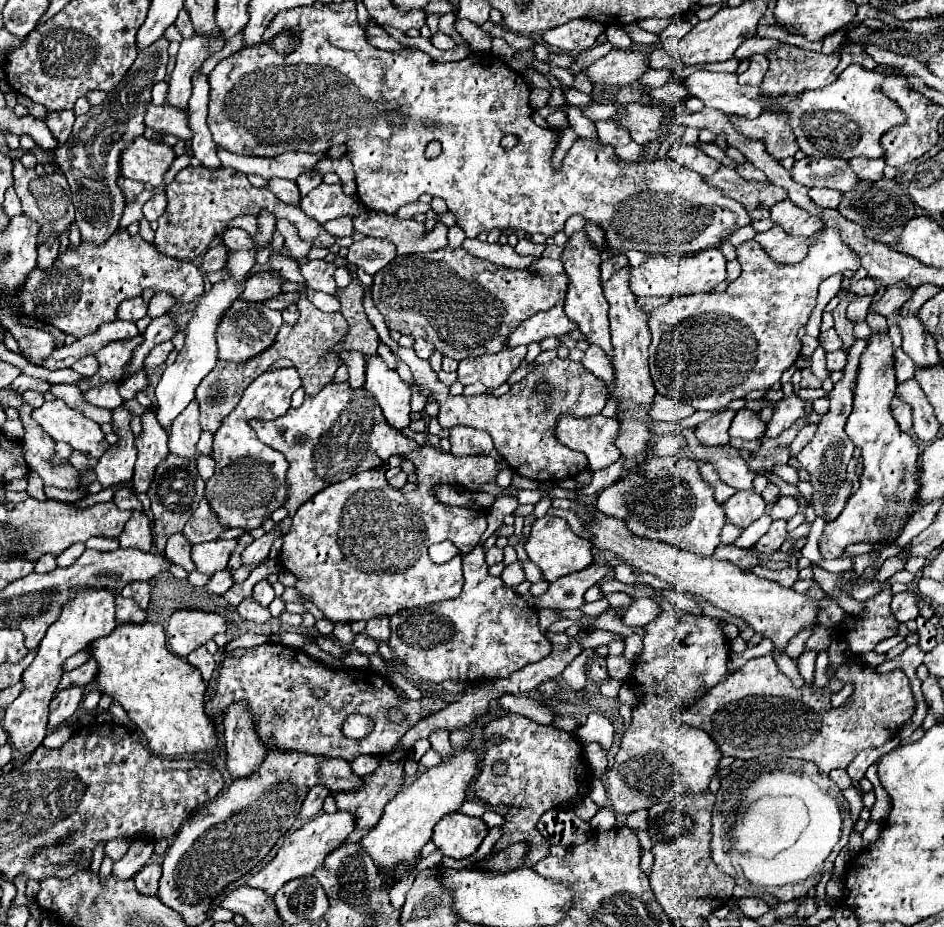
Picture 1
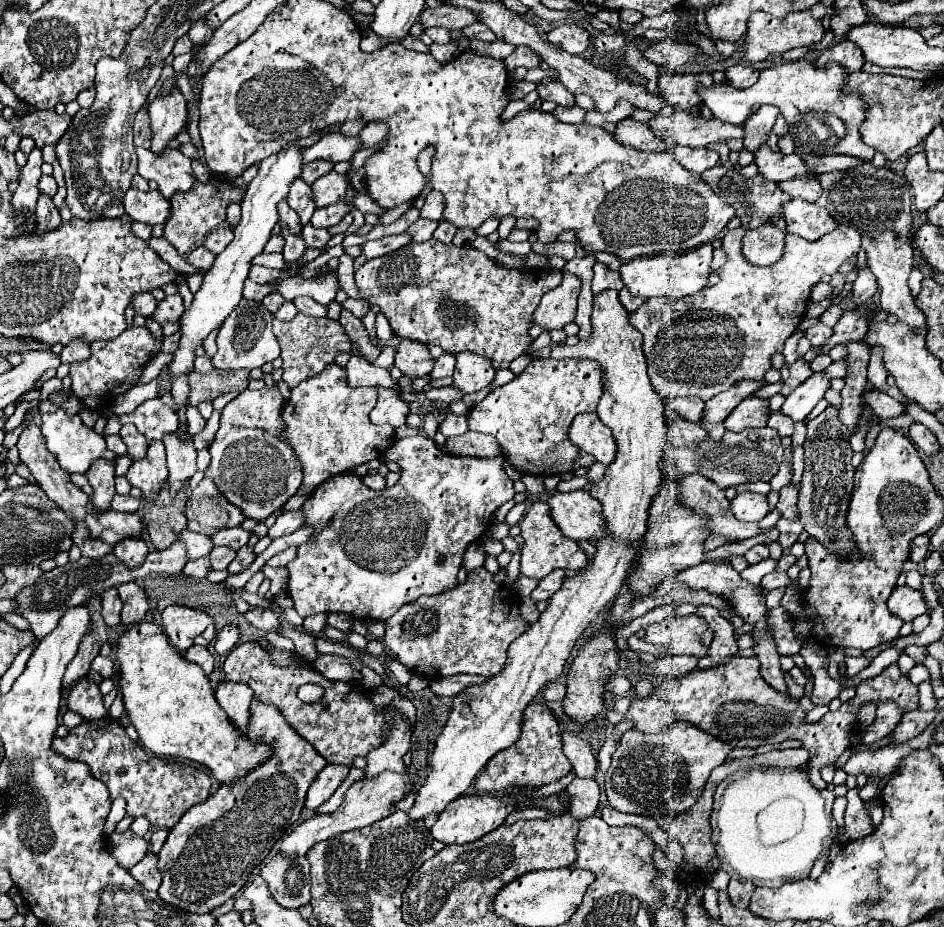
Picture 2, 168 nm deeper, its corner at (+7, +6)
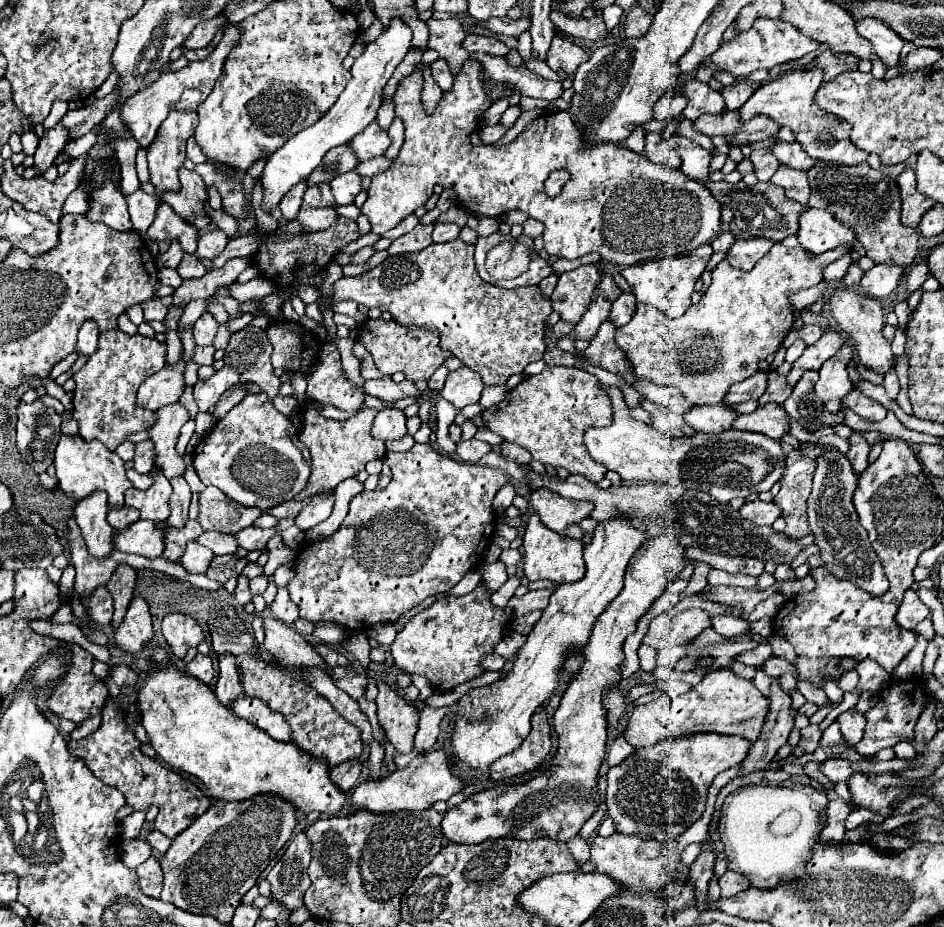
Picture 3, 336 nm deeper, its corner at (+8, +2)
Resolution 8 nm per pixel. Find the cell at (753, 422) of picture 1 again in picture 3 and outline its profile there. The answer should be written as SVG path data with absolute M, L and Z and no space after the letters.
M765 403L749 415L737 415L733 429L761 433L781 441L781 437L789 433L789 419L779 403Z

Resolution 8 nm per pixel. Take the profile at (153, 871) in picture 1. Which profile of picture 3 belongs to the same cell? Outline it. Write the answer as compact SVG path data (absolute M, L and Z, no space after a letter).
M149 857L143 865L137 867L139 873L139 887L147 897L159 897L161 893L161 883L163 883L163 873L159 867L159 861L155 857Z

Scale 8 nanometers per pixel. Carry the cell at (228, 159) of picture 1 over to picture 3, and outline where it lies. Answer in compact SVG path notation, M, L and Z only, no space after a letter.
M373 121L365 131L355 135L355 139L351 139L349 145L361 161L367 161L367 159L385 155L385 151L391 145L391 137L387 135L387 131L383 131L377 125L377 121Z

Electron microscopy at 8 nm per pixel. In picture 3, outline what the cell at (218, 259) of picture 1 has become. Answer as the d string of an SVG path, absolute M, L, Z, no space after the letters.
M185 255L183 261L177 265L177 273L181 279L201 279L207 273L207 269L195 255Z

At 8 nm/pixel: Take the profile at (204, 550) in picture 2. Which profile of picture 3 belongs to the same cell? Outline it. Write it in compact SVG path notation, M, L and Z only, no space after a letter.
M205 531L197 543L203 543L205 547L211 547L215 555L227 555L227 553L237 553L239 545L235 535L231 533L219 533L219 531Z

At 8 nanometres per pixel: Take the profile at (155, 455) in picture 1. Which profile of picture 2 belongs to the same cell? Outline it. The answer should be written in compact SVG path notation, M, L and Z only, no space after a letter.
M150 441L146 457L134 459L132 465L130 465L130 471L126 475L130 485L142 489L144 499L148 499L148 501L154 499L156 491L160 491L162 483L168 477L168 467L164 463L164 467L160 469L160 459L166 461L164 443L162 441Z

